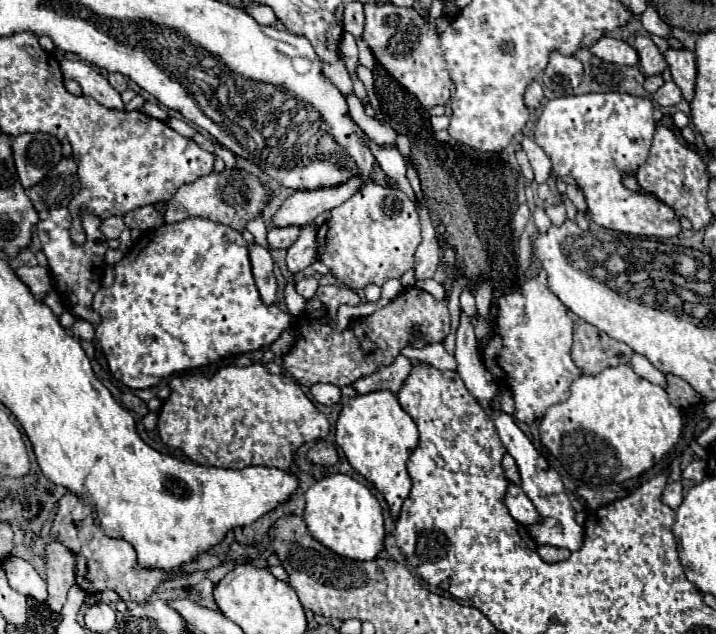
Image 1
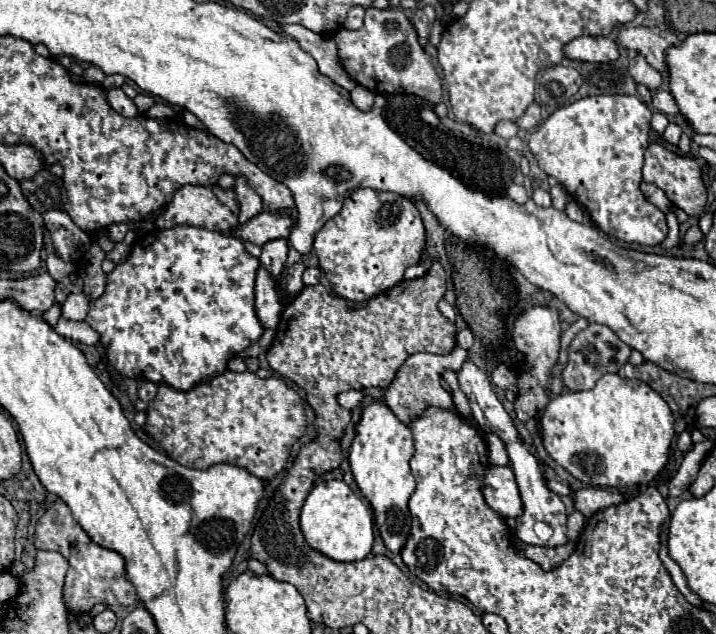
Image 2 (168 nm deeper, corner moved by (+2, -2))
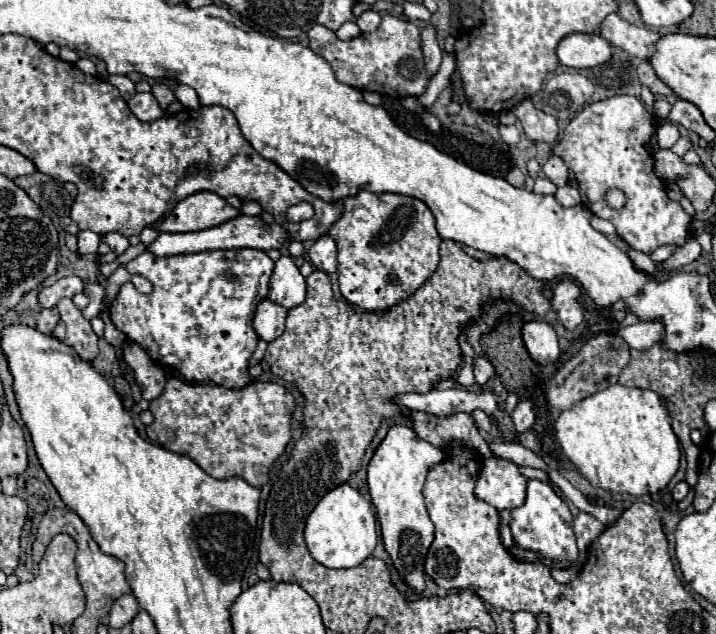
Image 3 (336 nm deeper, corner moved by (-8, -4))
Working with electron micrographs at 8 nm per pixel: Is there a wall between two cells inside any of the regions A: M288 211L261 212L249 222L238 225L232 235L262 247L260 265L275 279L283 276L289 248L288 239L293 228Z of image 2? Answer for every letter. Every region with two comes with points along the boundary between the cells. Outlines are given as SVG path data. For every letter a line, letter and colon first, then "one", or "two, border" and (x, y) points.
A: two, border (287, 239), (285, 237), (269, 239), (261, 246)

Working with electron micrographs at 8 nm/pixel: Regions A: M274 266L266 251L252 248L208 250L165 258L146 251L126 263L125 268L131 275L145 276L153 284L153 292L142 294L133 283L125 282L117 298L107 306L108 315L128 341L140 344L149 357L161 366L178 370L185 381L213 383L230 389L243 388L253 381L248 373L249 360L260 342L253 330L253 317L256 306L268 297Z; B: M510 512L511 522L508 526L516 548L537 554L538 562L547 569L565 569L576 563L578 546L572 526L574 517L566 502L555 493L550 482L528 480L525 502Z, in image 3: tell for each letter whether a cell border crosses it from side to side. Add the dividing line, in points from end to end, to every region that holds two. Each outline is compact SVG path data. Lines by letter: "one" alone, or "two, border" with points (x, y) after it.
A: one
B: one

